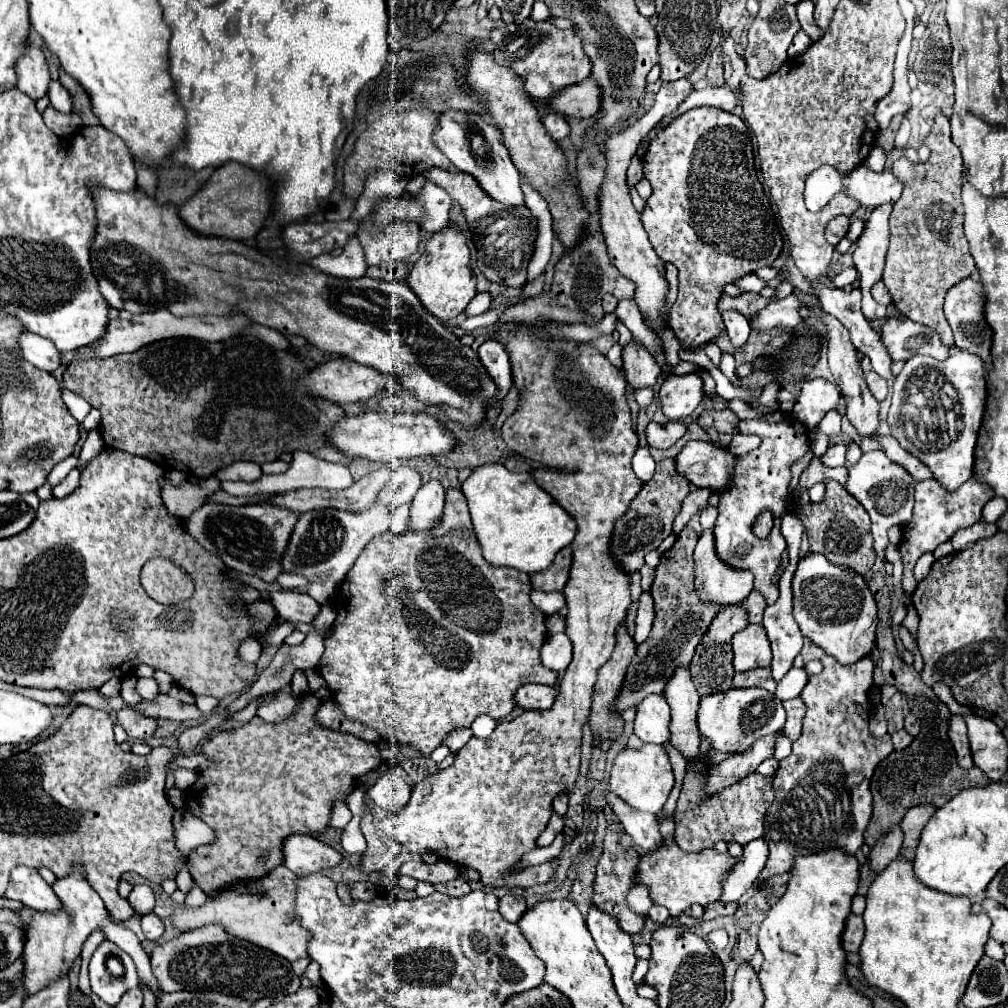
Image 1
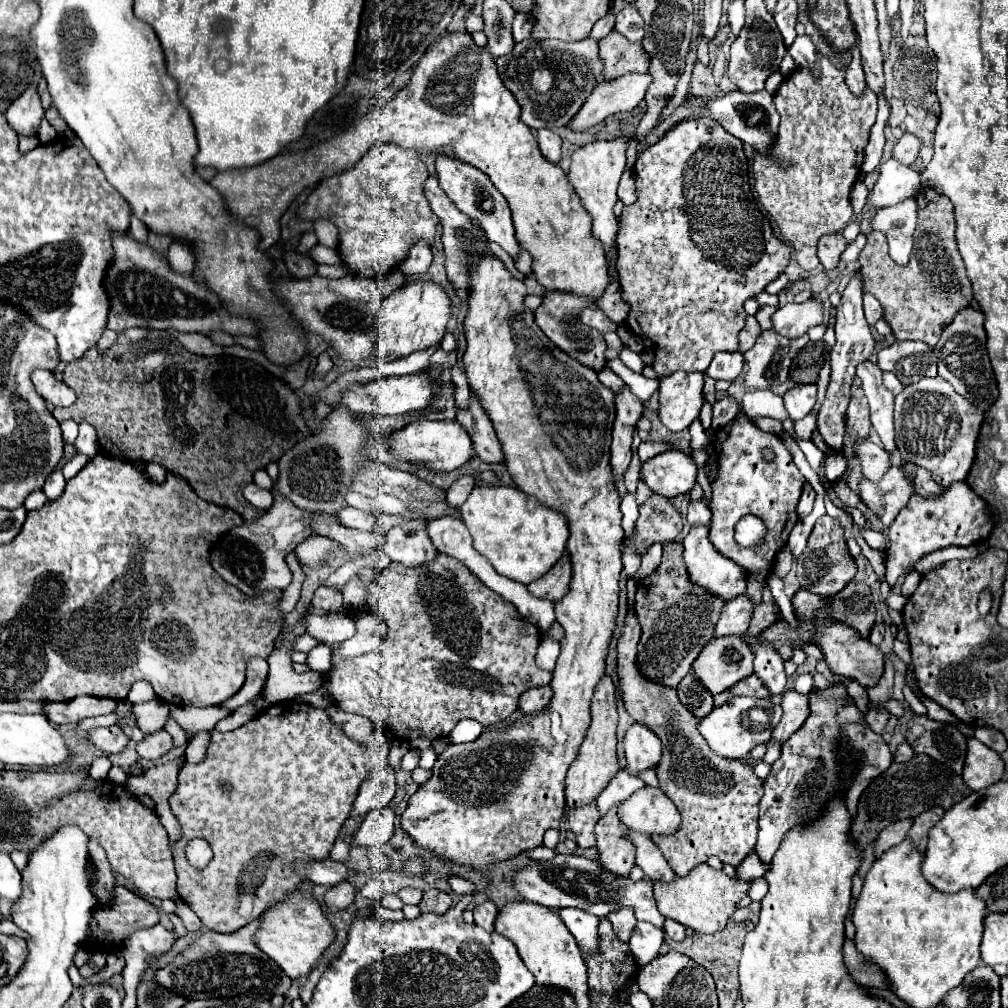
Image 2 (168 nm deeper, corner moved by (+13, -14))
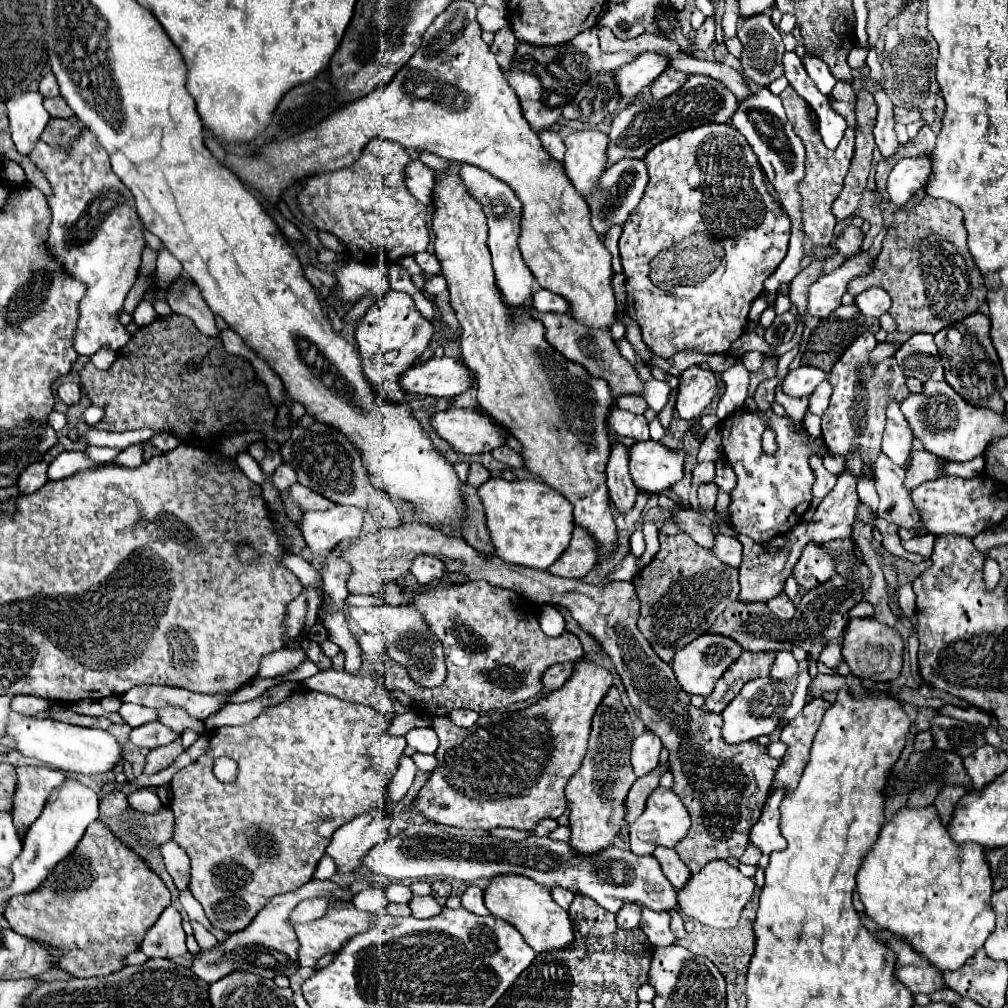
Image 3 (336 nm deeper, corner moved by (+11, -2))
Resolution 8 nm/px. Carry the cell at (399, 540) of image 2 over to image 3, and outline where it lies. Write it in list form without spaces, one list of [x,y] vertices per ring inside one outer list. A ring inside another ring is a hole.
[[[418,556],[418,560],[414,560],[410,572],[418,584],[430,584],[432,580],[438,580],[444,576],[444,564],[430,556]]]

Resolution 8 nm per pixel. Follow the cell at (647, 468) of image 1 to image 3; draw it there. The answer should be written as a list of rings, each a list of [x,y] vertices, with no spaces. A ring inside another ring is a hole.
[[[636,522],[636,530],[634,530],[634,534],[630,536],[630,554],[642,556],[644,546],[646,546],[646,544],[644,544],[644,536],[642,536],[642,524]]]

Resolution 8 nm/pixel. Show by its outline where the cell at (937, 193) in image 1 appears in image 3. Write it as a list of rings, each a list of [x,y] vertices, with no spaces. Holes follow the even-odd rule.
[[[924,196],[920,204],[896,212],[894,226],[890,226],[884,238],[884,248],[876,258],[874,270],[852,280],[850,294],[858,296],[858,292],[870,286],[878,286],[890,294],[890,316],[896,320],[898,332],[936,334],[978,312],[986,300],[986,284],[966,244],[962,210],[952,202]]]

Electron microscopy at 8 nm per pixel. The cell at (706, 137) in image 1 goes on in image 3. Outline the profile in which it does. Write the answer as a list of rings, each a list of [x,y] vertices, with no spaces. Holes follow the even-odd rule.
[[[704,124],[698,128],[690,128],[690,132],[682,132],[678,136],[672,136],[670,140],[664,140],[662,144],[658,144],[658,148],[652,148],[646,154],[644,164],[648,166],[648,186],[646,192],[638,204],[638,208],[628,216],[624,228],[622,228],[622,236],[620,236],[620,258],[622,258],[622,268],[626,274],[626,288],[628,288],[628,300],[632,300],[632,314],[636,318],[636,322],[642,328],[642,340],[648,346],[648,350],[652,350],[656,356],[660,358],[672,358],[676,352],[682,350],[698,350],[702,354],[728,354],[730,344],[734,340],[738,340],[748,324],[748,310],[752,306],[752,302],[762,294],[762,286],[764,280],[774,272],[774,268],[778,268],[778,264],[782,262],[782,256],[786,256],[786,244],[790,240],[790,220],[788,216],[782,212],[780,204],[774,200],[774,196],[768,192],[766,184],[764,184],[764,174],[762,168],[758,164],[758,158],[754,156],[750,144],[746,142],[746,138],[730,124]],[[694,232],[710,232],[710,236],[716,236],[718,244],[722,244],[722,262],[718,268],[714,268],[714,272],[710,276],[706,276],[706,280],[702,280],[700,284],[694,286],[684,286],[684,292],[678,294],[676,290],[662,290],[656,284],[652,284],[650,280],[650,264],[654,260],[654,256],[658,256],[658,252],[666,252],[666,248],[674,248],[674,244],[678,244],[678,240],[684,240],[686,236],[694,236]]]

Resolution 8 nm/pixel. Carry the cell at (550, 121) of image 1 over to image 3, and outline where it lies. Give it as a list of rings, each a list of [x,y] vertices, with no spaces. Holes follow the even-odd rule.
[[[546,130],[540,134],[540,140],[542,140],[542,146],[546,148],[546,152],[550,154],[550,158],[554,158],[556,162],[564,160],[564,142],[558,132]]]

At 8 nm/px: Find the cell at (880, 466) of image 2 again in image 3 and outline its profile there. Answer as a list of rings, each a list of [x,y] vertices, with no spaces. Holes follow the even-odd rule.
[[[882,454],[878,458],[878,464],[874,466],[876,490],[880,494],[880,506],[876,514],[900,528],[914,530],[918,536],[922,536],[924,532],[920,528],[920,512],[910,498],[910,490],[904,486],[904,476],[906,472],[898,468],[888,456]]]

